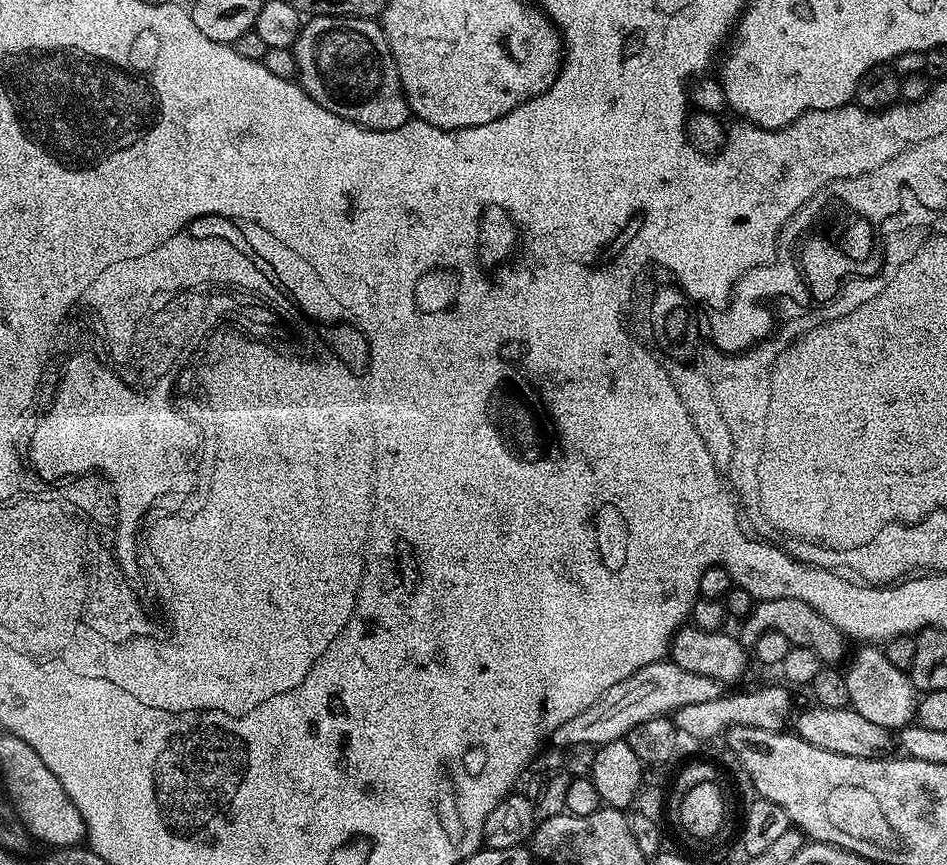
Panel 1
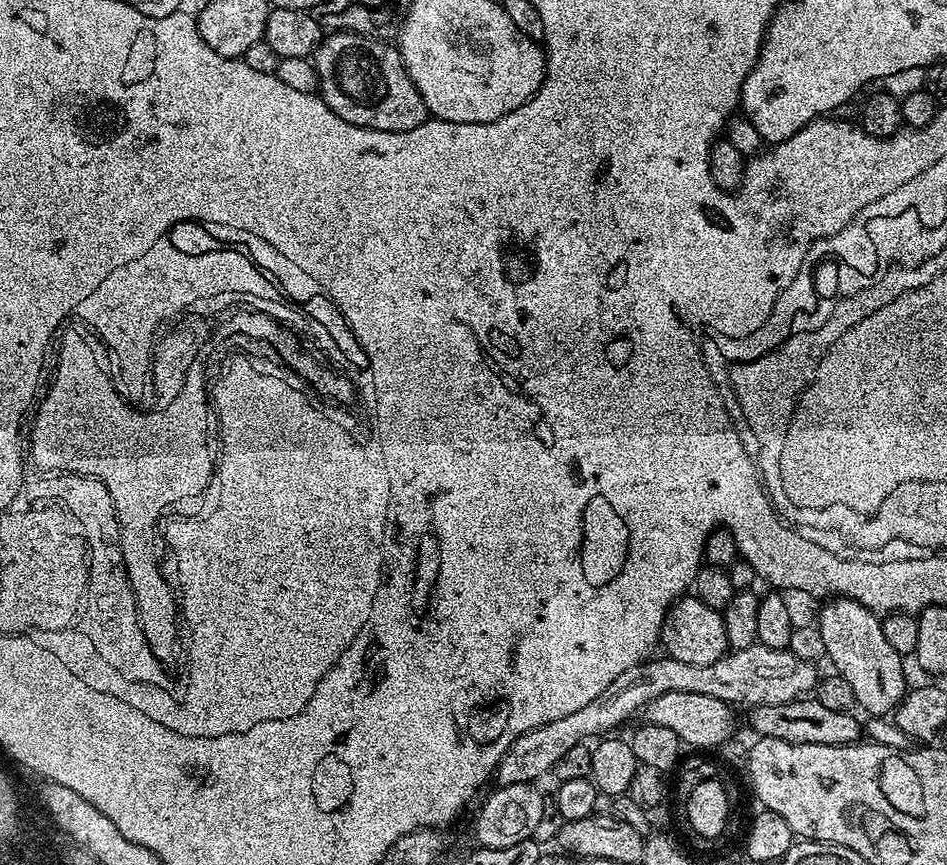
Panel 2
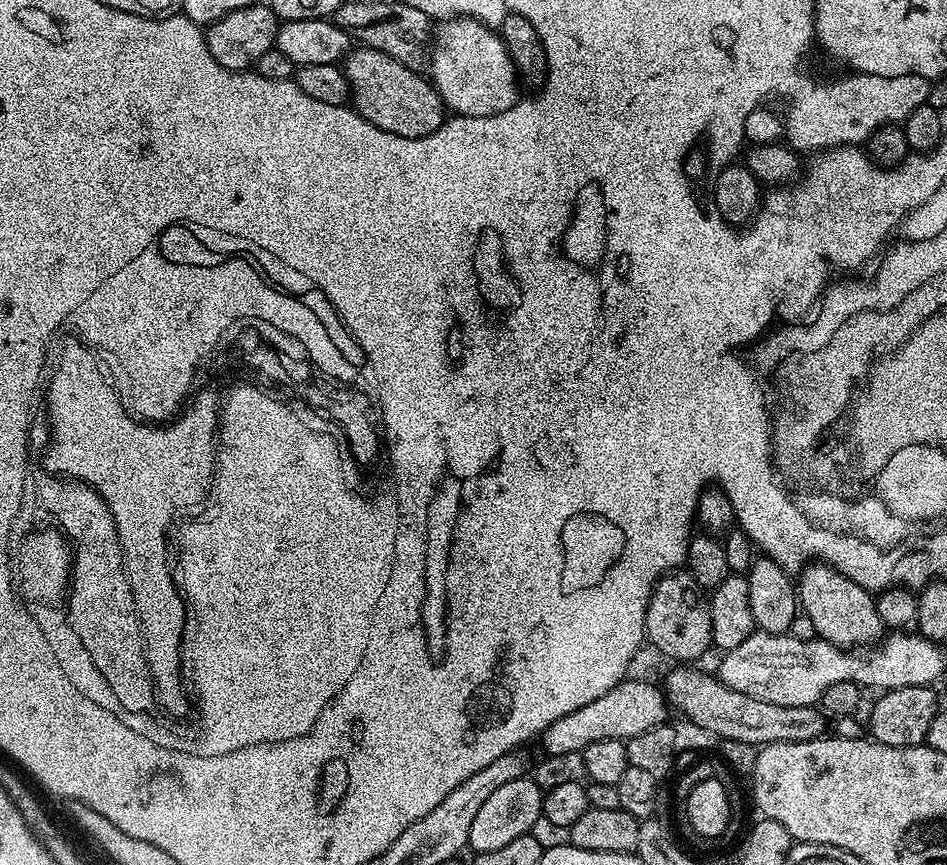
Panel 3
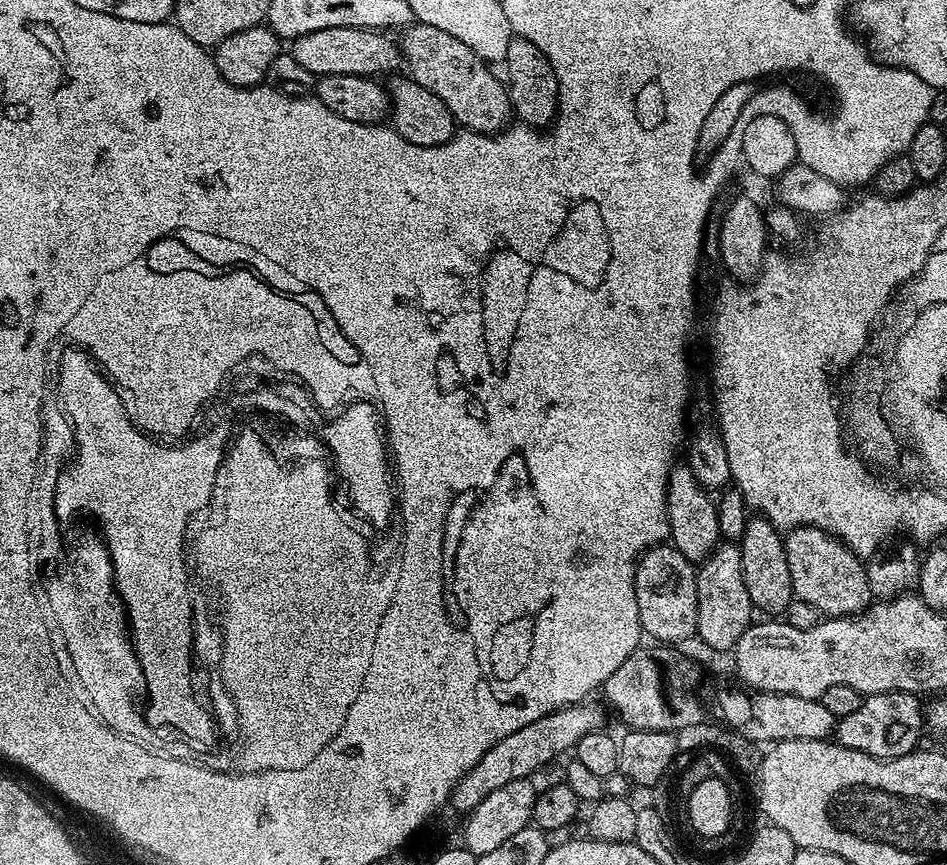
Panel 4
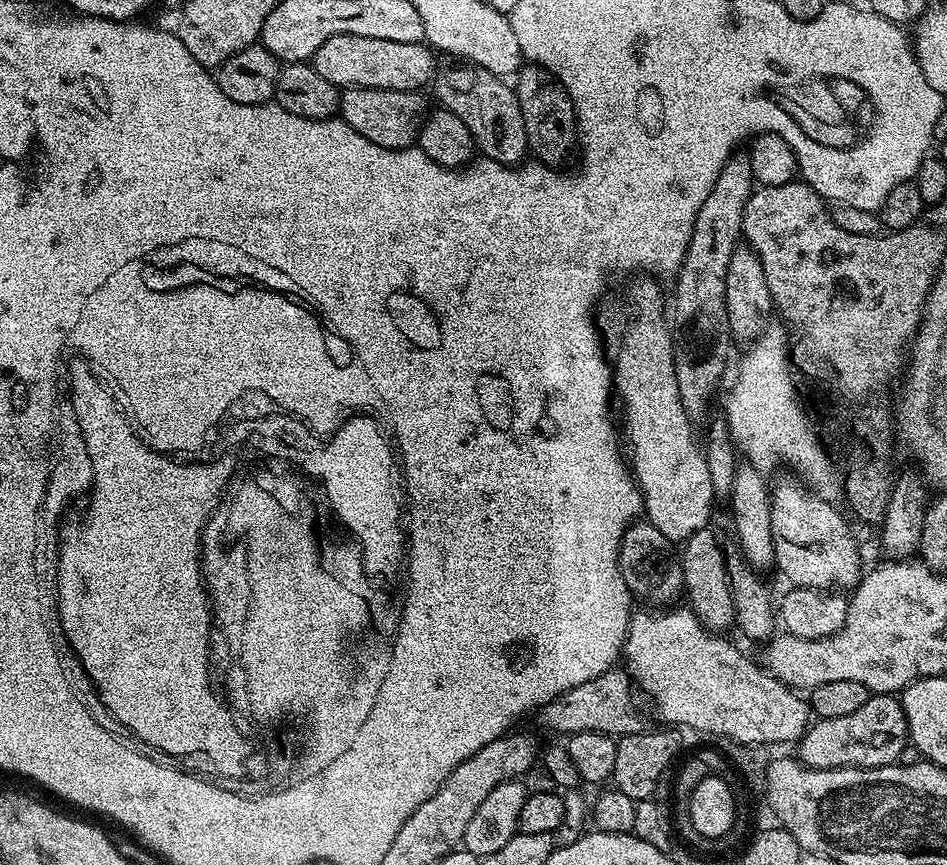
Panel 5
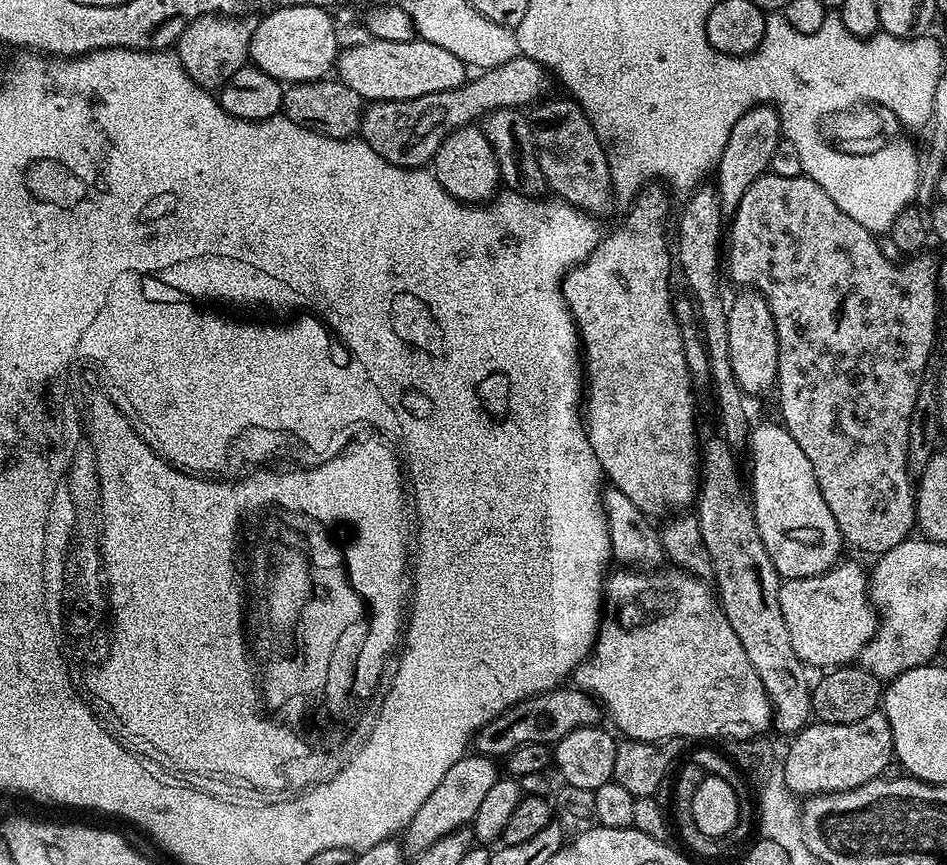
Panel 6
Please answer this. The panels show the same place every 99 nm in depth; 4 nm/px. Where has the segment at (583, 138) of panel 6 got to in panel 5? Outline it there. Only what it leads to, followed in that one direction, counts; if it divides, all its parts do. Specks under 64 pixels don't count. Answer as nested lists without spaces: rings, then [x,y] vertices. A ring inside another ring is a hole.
[[[526,64],[514,78],[516,97],[522,111],[523,126],[531,155],[549,168],[560,168],[568,160],[568,155],[578,148],[576,115],[568,92],[555,75],[543,65]]]

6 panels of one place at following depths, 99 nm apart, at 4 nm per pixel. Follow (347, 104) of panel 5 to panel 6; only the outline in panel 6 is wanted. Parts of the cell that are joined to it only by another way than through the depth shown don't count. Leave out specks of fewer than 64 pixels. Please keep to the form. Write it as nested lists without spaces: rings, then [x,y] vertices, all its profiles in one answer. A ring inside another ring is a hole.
[[[517,56],[502,66],[481,71],[477,75],[480,77],[461,84],[454,91],[439,91],[438,94],[426,94],[412,99],[373,101],[363,109],[359,129],[361,139],[365,140],[379,157],[385,158],[391,164],[403,168],[425,167],[435,157],[441,142],[454,130],[469,127],[496,109],[524,108],[532,101],[539,101],[550,84],[548,74],[543,68],[545,67],[537,60]]]

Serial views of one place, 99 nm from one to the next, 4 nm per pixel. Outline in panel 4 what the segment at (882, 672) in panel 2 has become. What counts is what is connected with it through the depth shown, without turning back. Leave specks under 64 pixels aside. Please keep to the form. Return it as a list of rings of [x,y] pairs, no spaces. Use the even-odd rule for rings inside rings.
[[[794,528],[784,536],[792,595],[828,618],[857,616],[873,603],[865,561],[821,528]]]

